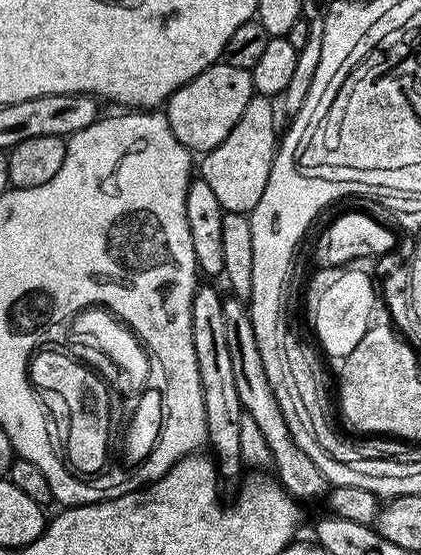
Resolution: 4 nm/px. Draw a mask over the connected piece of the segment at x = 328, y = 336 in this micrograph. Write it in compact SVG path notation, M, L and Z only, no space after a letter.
M369 258L353 260L349 266L322 265L308 281L304 303L306 321L322 345L325 353L334 361L347 357L371 326L372 309L376 303L376 293Z

